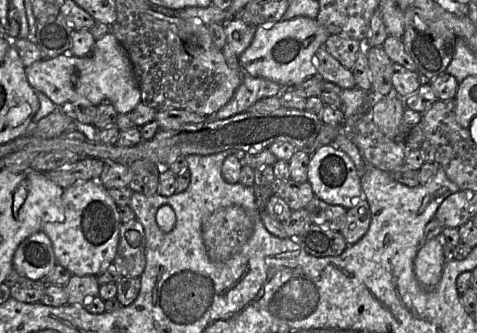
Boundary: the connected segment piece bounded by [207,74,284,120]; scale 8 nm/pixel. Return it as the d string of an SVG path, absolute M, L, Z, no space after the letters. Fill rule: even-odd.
M244 75L241 84L233 97L214 114L207 117L213 120L230 118L236 114L247 111L258 100L267 97L279 96L284 87L271 80Z

